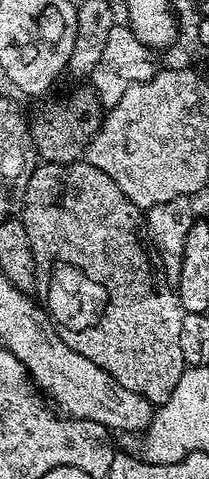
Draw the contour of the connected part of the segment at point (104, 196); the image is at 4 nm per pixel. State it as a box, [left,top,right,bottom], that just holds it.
[22,159,186,407]

